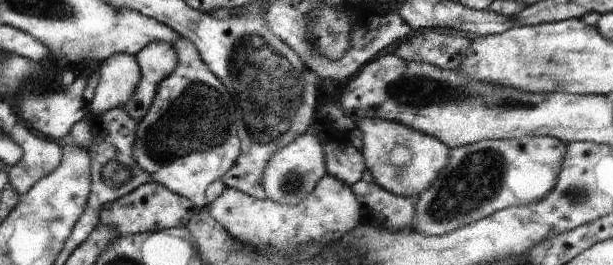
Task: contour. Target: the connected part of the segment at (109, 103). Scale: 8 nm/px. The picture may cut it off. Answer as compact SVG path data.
M113 54L98 67L100 78L89 102L91 115L99 117L112 107L123 106L139 83L141 72L136 57Z

